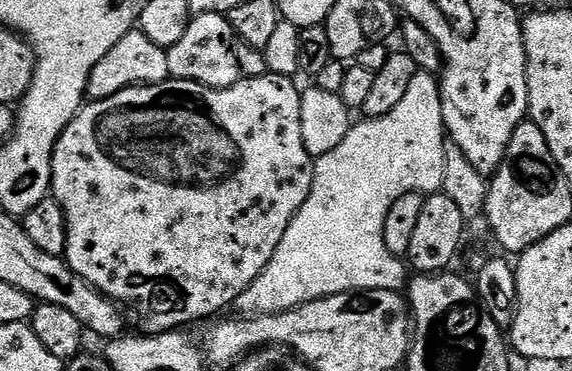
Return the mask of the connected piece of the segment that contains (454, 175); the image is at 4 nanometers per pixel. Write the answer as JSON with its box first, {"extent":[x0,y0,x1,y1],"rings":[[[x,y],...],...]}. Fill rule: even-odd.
{"extent":[235,70,488,317],"rings":[[[419,70],[415,78],[411,78],[411,86],[407,86],[407,95],[399,101],[395,110],[391,110],[391,114],[362,121],[362,124],[354,123],[350,127],[347,138],[343,138],[343,142],[339,142],[331,154],[316,157],[307,202],[303,202],[291,226],[287,226],[287,234],[283,234],[283,242],[279,242],[279,250],[275,250],[271,262],[267,262],[263,274],[259,274],[259,278],[255,278],[255,282],[251,282],[251,286],[239,294],[235,308],[241,311],[238,313],[242,317],[275,316],[278,312],[290,312],[292,308],[344,292],[398,291],[406,283],[407,264],[402,257],[387,250],[383,242],[383,222],[387,222],[387,210],[391,210],[391,206],[403,198],[403,194],[437,194],[442,191],[459,206],[466,221],[471,222],[482,215],[488,183],[484,175],[467,162],[461,150],[452,144],[447,146],[441,86],[434,73]]]}

